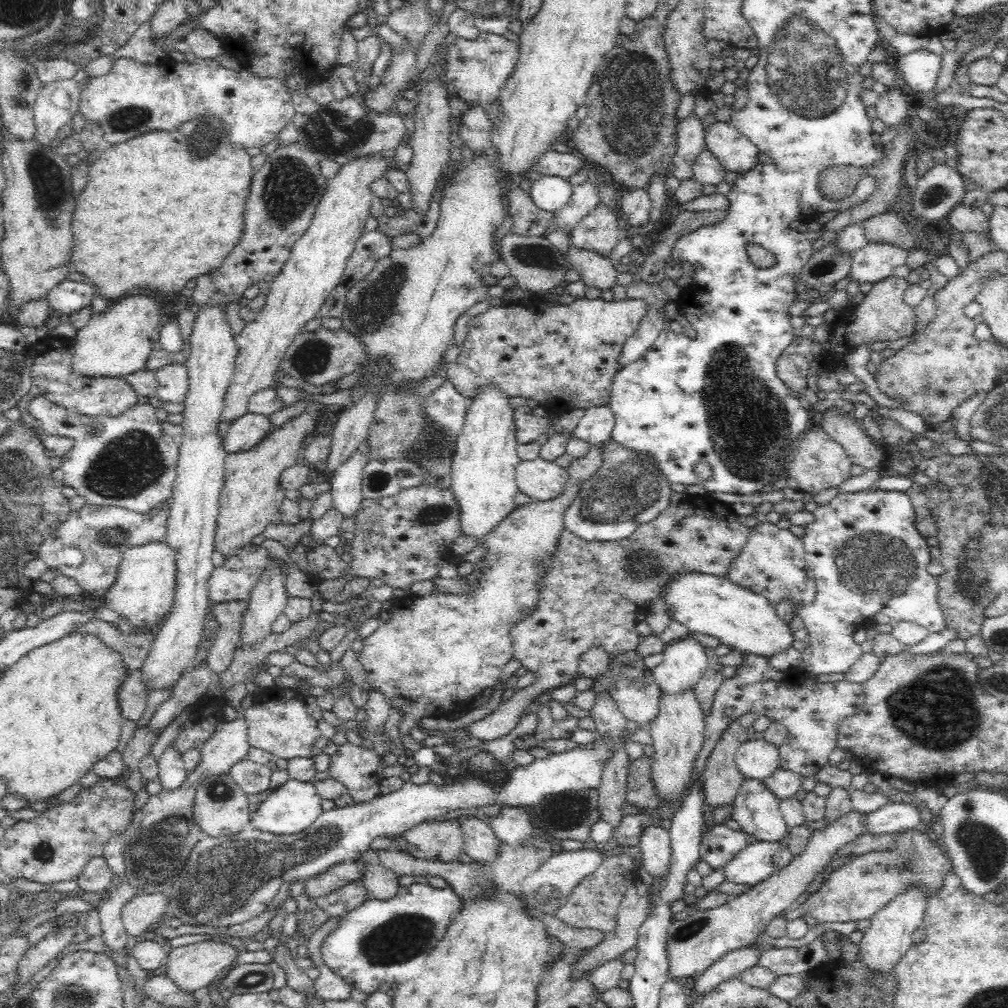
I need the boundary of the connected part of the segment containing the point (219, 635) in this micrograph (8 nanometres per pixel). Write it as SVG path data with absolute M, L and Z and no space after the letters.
M248 600L232 601L210 606L209 615L216 620L217 631L212 646L207 655L208 666L214 674L222 674L232 662L234 651L238 644L238 630L242 612L246 610Z

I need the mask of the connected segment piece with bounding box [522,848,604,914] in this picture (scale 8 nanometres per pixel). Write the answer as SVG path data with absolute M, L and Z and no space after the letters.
M579 849L560 851L544 861L533 873L530 873L523 884L523 896L530 909L543 913L555 913L566 904L571 891L581 880L599 869L602 852L597 849Z

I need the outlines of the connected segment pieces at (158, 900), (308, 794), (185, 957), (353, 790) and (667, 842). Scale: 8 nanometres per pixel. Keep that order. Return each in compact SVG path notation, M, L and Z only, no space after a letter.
M142 893L133 897L121 910L122 923L129 936L138 936L145 932L150 924L164 918L168 911L164 894Z
M290 779L283 786L269 792L268 800L251 814L251 825L261 832L290 836L312 826L322 813L321 797L317 794L314 784Z
M216 939L188 944L171 950L165 973L178 988L200 992L220 971L236 962L240 953L235 946Z
M347 743L338 746L334 756L329 756L328 775L340 782L352 798L354 806L370 802L379 796L380 783L377 770L379 756L363 746Z
M648 828L638 847L641 852L641 862L644 870L654 880L666 880L672 860L672 847L669 833L661 828Z

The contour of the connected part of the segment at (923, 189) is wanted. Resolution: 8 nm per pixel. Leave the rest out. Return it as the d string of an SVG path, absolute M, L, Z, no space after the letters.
M936 165L917 180L913 193L912 216L926 224L947 217L966 191L959 173Z

